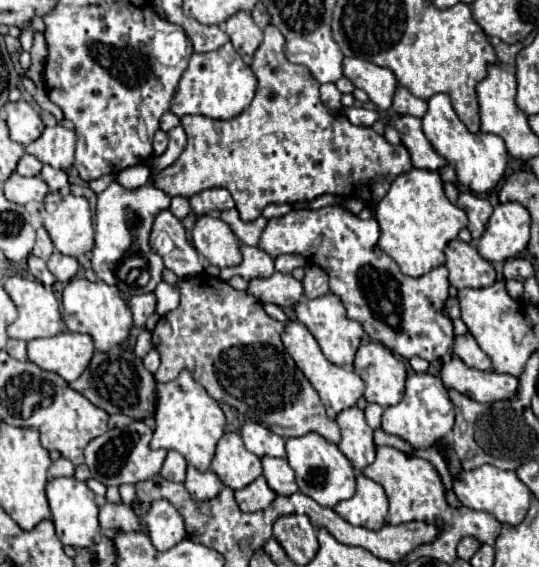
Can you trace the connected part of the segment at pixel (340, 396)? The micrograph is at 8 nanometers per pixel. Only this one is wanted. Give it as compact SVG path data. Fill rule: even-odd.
M289 321L285 325L283 331L283 345L287 349L287 353L293 357L293 361L297 363L297 367L303 371L303 375L309 379L309 383L315 387L315 391L319 393L323 405L327 407L327 415L331 419L335 419L335 415L343 409L349 409L357 403L357 399L363 395L365 385L361 381L361 377L347 367L337 367L331 361L325 359L325 355L319 349L319 343L315 341L315 337L309 333L309 329L305 325L301 325L299 321Z

